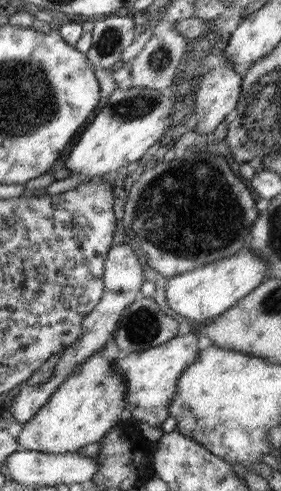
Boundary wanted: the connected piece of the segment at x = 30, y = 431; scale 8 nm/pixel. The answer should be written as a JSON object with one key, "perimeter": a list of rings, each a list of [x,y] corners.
{"perimeter":[[[102,348],[87,361],[78,365],[37,415],[22,425],[22,431],[16,438],[18,445],[25,447],[25,451],[69,453],[78,451],[89,443],[97,443],[102,437],[105,437],[105,434],[114,425],[121,422],[125,416],[125,407],[129,405],[124,398],[126,392],[124,379],[114,371],[114,361],[115,359],[103,356]]]}

